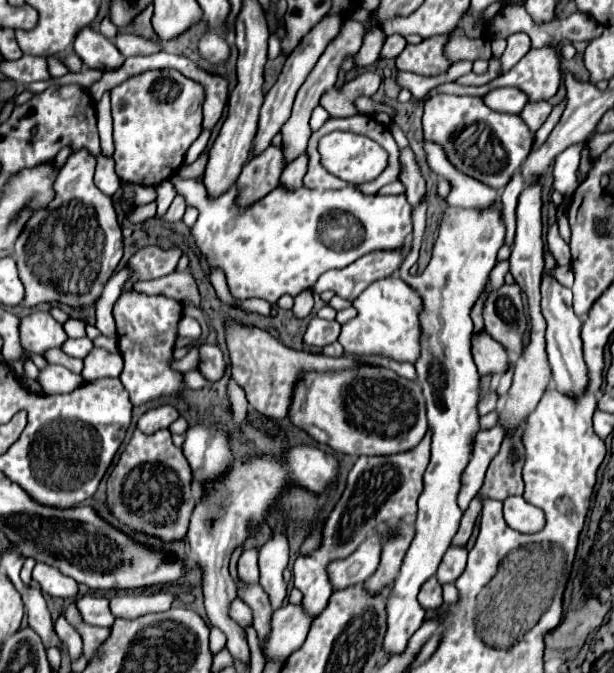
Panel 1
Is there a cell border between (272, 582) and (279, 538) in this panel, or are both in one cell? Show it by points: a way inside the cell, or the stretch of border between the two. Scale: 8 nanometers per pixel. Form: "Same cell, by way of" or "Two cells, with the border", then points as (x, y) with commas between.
Same cell, by way of (276, 560)

